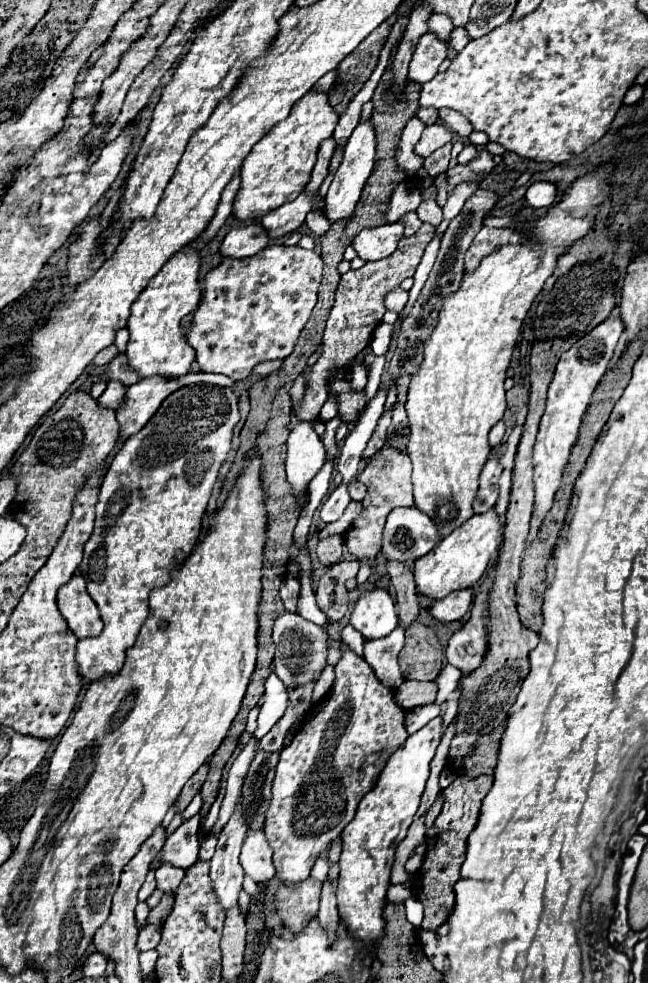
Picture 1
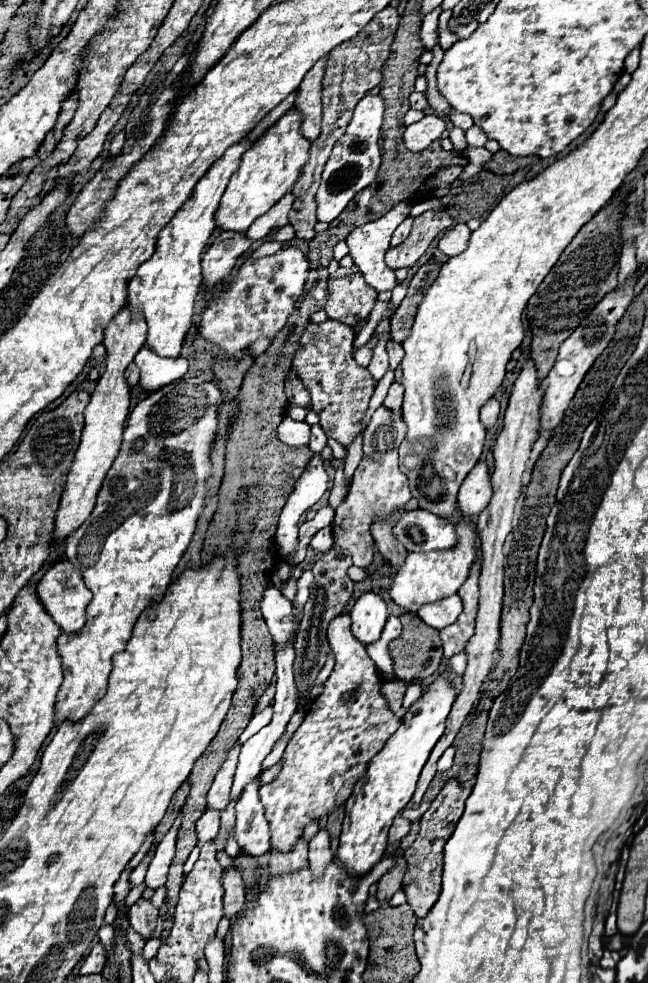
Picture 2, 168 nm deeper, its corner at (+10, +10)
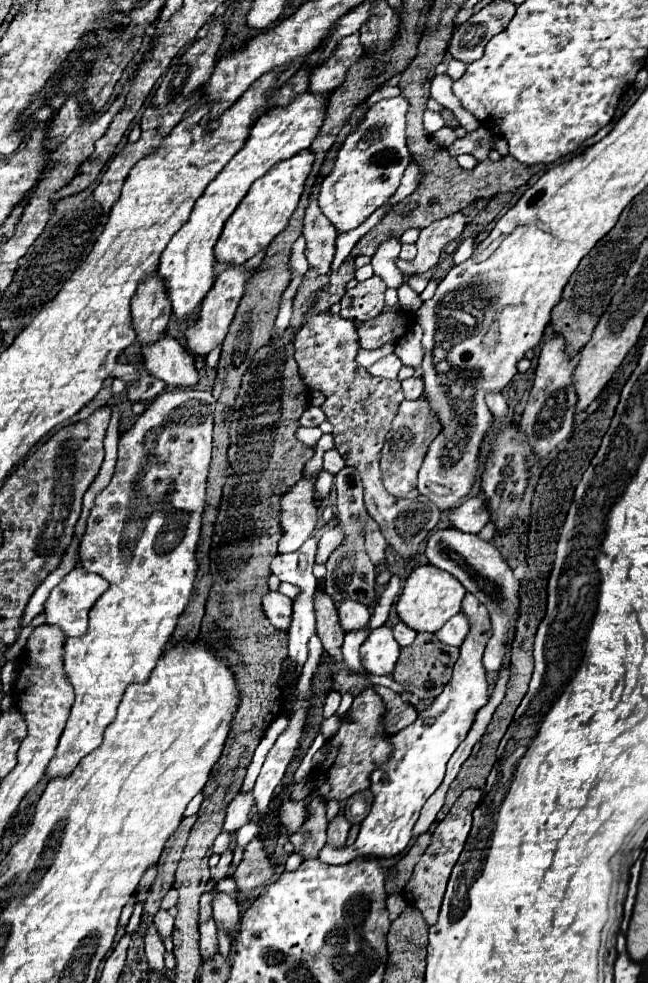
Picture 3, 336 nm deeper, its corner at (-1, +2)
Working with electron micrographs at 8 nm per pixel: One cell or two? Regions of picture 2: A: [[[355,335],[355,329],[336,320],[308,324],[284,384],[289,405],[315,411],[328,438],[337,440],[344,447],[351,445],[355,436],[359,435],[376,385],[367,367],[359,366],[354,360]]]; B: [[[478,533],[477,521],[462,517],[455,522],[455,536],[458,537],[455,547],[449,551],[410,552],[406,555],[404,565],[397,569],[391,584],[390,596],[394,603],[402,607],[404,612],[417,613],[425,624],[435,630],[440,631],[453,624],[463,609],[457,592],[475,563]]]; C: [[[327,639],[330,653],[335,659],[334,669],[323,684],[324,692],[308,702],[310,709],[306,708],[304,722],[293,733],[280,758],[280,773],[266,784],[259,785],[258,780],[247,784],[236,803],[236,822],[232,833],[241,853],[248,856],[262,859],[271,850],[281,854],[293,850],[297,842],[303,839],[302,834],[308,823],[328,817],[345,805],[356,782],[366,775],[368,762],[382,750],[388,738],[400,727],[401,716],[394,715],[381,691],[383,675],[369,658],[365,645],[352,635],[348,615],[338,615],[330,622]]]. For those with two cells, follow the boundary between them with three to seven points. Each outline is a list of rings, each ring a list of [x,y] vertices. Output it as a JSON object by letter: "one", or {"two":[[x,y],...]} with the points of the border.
{"A":{"two":[[292,368],[307,389],[310,397],[309,407]]},"B":{"two":[[456,593],[426,602],[417,612]]},"C":{"two":[[260,785],[258,797],[267,821],[271,849]]}}

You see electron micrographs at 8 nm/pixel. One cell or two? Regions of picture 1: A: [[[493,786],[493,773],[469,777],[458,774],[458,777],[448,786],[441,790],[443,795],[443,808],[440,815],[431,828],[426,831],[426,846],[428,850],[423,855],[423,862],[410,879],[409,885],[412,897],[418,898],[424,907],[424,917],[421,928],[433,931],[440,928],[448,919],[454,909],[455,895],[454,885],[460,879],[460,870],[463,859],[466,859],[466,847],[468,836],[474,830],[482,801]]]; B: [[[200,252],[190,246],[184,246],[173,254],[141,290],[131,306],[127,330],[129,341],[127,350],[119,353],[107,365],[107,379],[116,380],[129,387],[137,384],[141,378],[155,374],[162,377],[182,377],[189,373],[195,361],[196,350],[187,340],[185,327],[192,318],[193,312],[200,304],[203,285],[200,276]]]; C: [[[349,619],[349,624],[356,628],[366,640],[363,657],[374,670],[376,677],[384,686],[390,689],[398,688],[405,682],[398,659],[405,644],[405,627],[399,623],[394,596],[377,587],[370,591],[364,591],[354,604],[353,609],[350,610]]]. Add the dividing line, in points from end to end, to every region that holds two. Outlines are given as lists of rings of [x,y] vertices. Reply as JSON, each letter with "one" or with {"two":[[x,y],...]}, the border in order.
{"A":"one","B":{"two":[[125,352],[129,363],[141,377]]},"C":{"two":[[399,623],[384,637],[366,641]]}}

